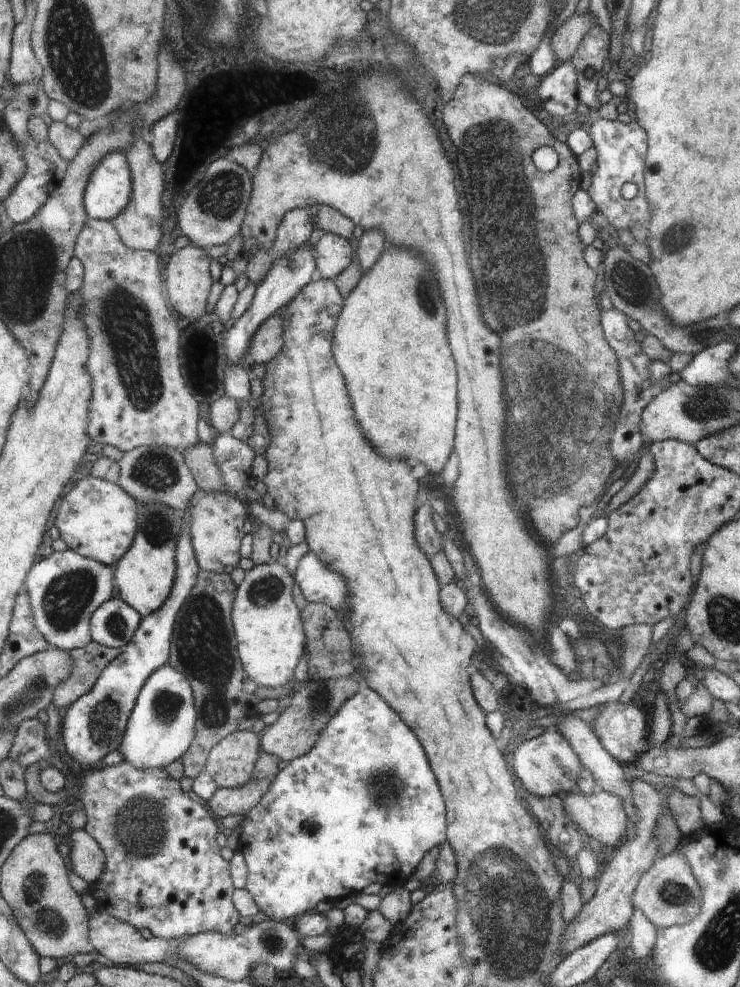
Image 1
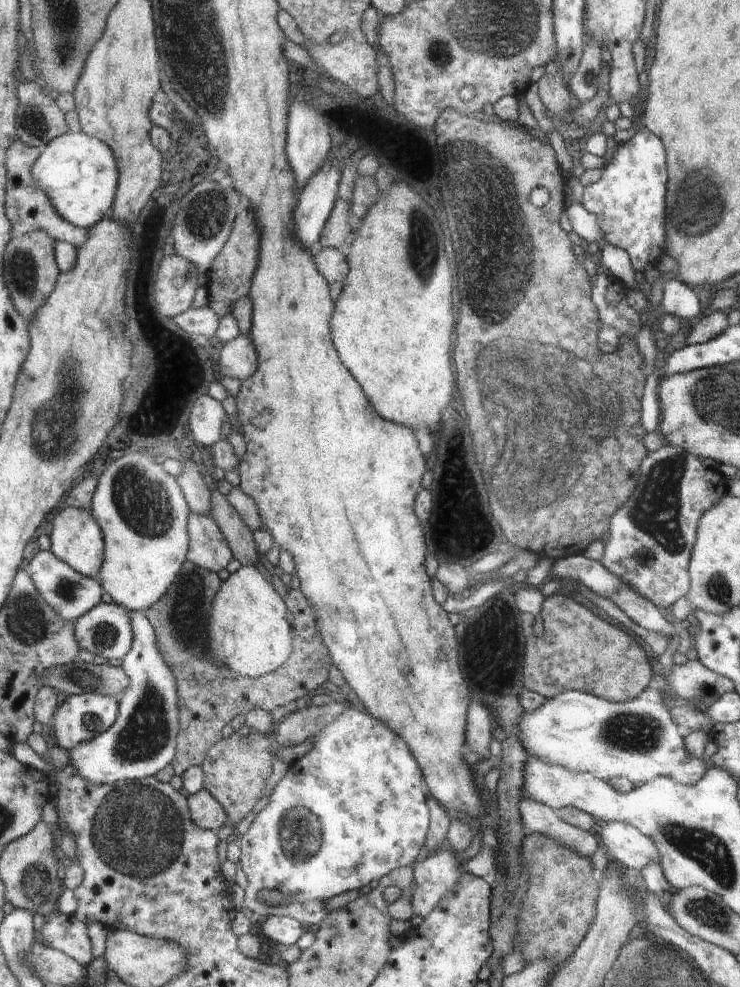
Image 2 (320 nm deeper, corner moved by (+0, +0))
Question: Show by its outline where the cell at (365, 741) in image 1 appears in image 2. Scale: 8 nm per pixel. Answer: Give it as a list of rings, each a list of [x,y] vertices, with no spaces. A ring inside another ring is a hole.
[[[347,705],[344,712],[334,718],[333,722],[328,722],[315,737],[316,740],[314,740],[312,750],[290,765],[290,770],[288,770],[286,776],[274,788],[268,806],[258,812],[248,832],[239,836],[241,851],[239,862],[242,871],[248,877],[248,886],[246,886],[244,898],[245,907],[249,908],[261,920],[275,915],[286,916],[297,919],[306,929],[313,929],[314,924],[316,924],[317,929],[318,924],[325,921],[328,912],[324,908],[324,902],[328,898],[338,896],[342,892],[348,892],[348,890],[360,891],[360,888],[365,889],[368,882],[380,880],[396,868],[402,866],[413,867],[424,855],[425,841],[428,837],[430,824],[429,806],[426,804],[426,796],[428,796],[426,780],[422,778],[422,772],[420,772],[414,756],[410,754],[408,746],[404,744],[404,740],[398,738],[392,730],[388,730],[382,720]],[[261,890],[278,890],[280,894],[284,894],[284,902],[278,906],[260,902],[257,894]]]

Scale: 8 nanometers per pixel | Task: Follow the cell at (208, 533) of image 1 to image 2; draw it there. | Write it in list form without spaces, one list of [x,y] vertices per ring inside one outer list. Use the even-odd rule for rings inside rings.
[[[190,514],[189,560],[196,566],[218,573],[232,558],[229,543],[217,523],[208,514]]]

